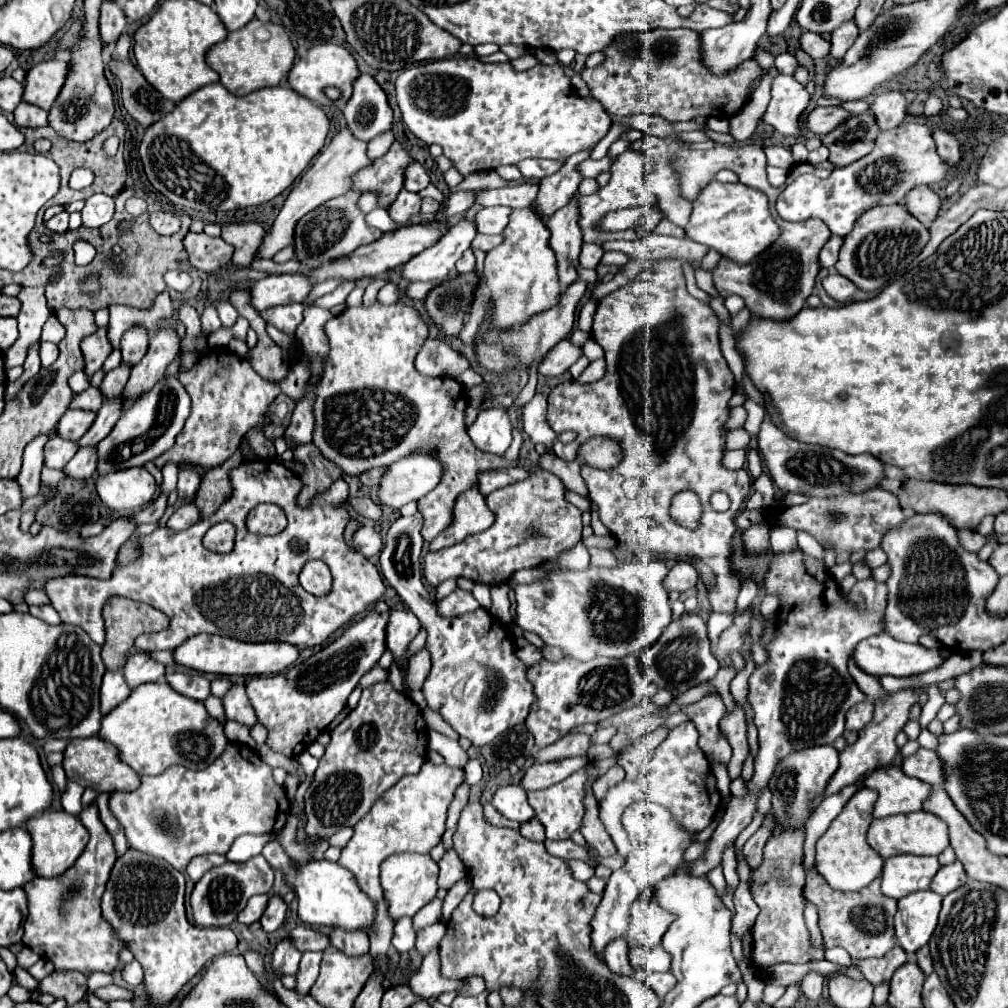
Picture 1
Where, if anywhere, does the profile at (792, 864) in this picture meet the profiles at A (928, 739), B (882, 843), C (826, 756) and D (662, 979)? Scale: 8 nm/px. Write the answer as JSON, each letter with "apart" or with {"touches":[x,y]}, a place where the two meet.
{"A":"apart","B":"apart","C":{"touches":[794,826]},"D":"apart"}

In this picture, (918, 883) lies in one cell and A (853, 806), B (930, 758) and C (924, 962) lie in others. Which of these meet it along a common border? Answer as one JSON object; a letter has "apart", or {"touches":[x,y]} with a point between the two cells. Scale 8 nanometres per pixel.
{"A":{"touches":[881,867]},"B":"apart","C":"apart"}

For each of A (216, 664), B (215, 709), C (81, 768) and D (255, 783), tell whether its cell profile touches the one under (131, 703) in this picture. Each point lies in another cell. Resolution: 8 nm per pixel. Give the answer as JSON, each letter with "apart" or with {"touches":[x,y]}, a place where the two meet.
{"A":"apart","B":{"touches":[211,715]},"C":{"touches":[118,754]},"D":{"touches":[185,767]}}

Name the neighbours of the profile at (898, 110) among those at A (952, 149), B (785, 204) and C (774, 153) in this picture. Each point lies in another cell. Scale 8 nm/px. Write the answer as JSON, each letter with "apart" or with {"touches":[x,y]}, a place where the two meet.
{"A":"apart","B":{"touches":[895,127]},"C":"apart"}

